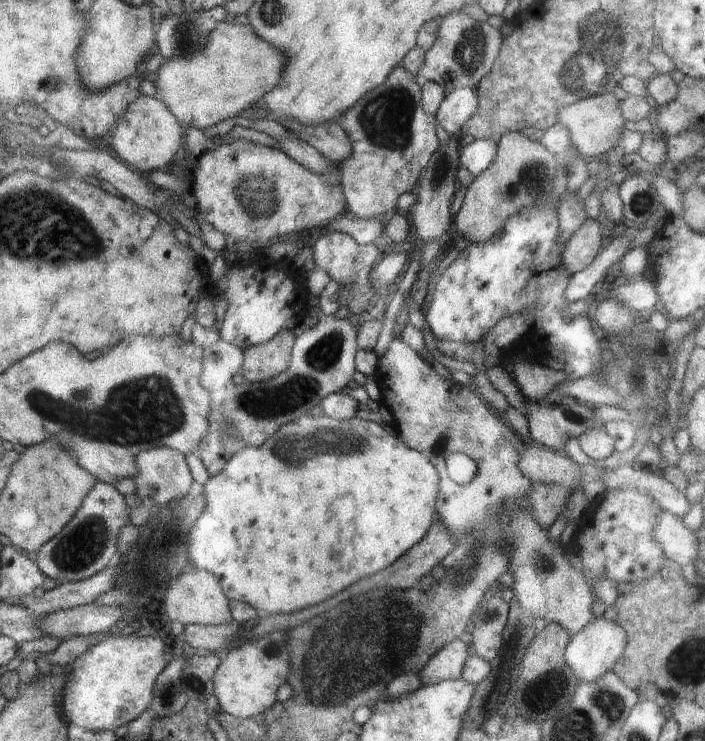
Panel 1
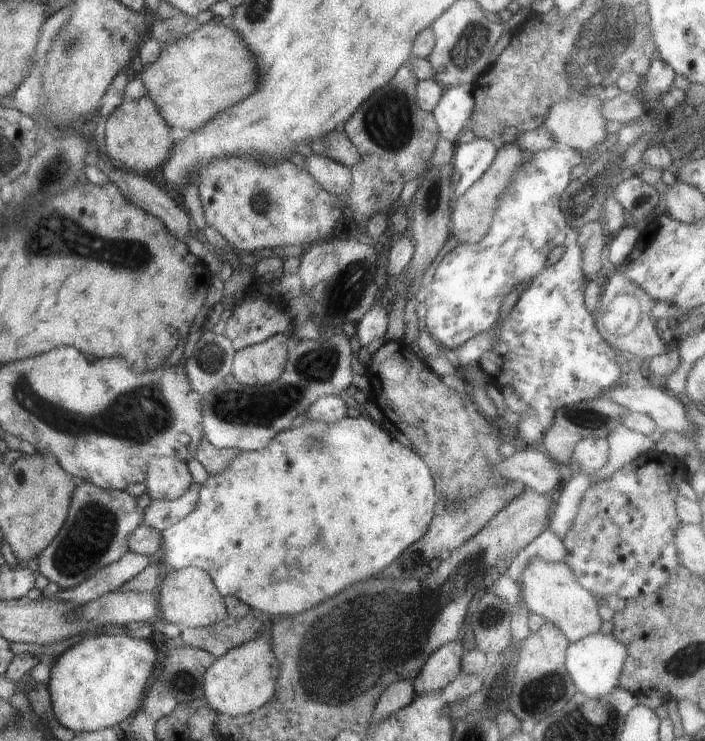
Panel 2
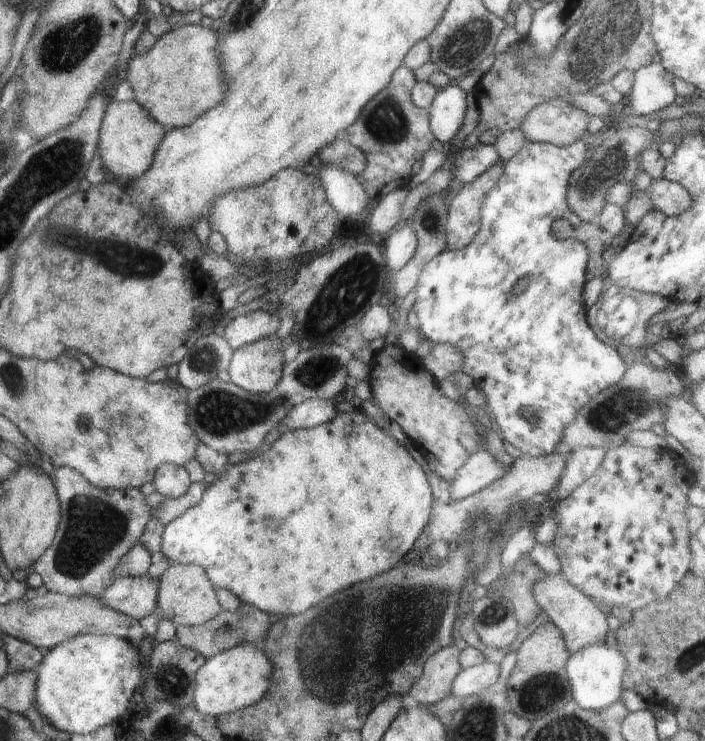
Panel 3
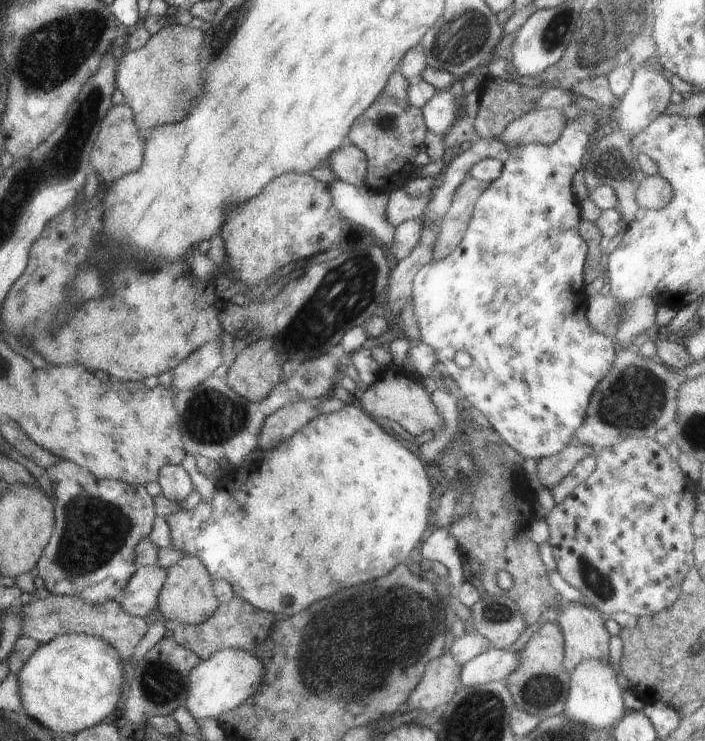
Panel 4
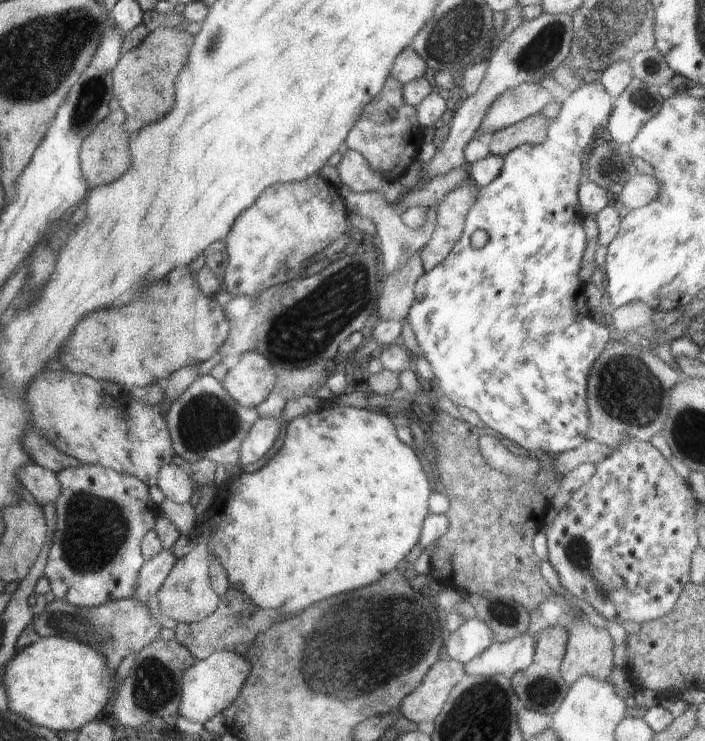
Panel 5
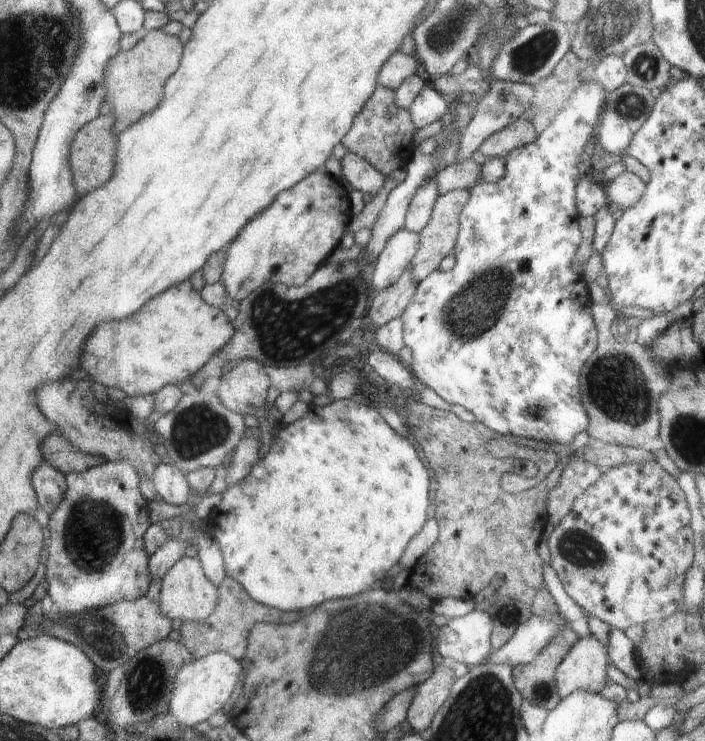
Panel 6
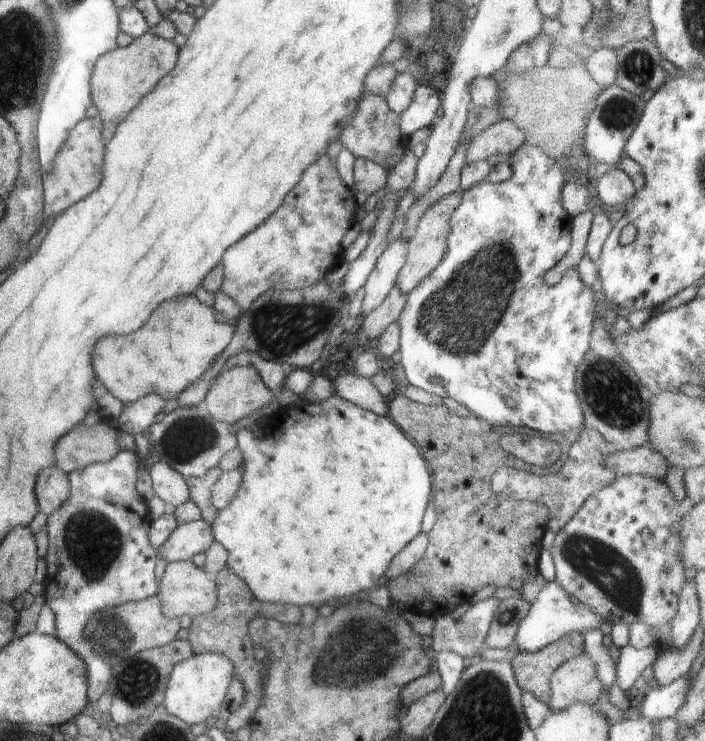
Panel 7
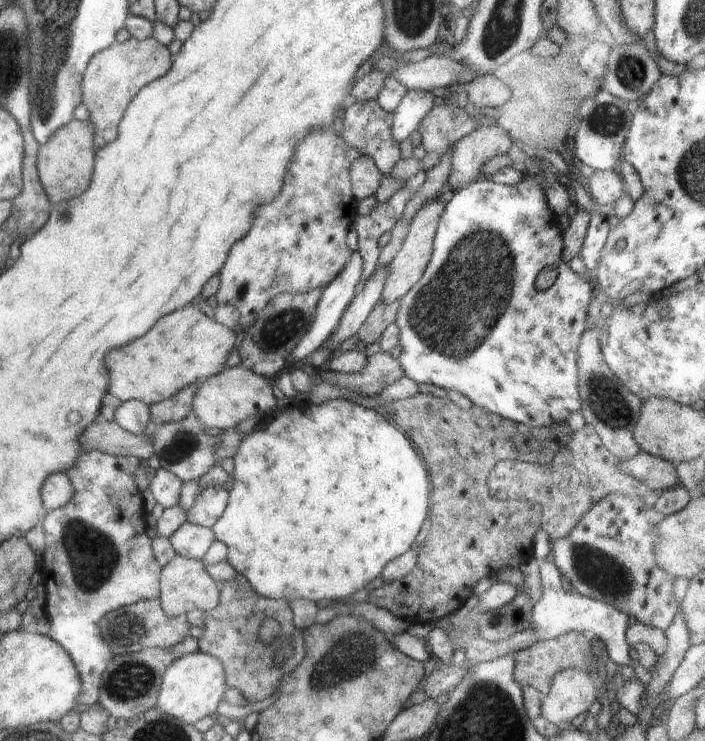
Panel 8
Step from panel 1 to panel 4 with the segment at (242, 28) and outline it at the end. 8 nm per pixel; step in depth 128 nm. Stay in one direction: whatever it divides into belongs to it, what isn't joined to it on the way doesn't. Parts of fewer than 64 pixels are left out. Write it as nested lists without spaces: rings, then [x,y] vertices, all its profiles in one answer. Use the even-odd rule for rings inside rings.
[[[166,25],[151,35],[146,46],[135,51],[125,50],[115,70],[115,87],[124,95],[125,104],[132,108],[138,130],[148,134],[156,126],[180,122],[190,100],[202,92],[204,74],[200,49],[204,33],[190,25]]]

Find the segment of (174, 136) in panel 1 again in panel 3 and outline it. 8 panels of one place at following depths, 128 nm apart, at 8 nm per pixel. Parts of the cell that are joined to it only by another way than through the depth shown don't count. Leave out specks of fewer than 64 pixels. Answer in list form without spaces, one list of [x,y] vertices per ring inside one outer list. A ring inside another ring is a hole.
[[[109,101],[99,130],[98,150],[104,166],[118,181],[129,183],[152,166],[154,154],[166,134],[163,126],[152,120],[148,110],[136,101]]]

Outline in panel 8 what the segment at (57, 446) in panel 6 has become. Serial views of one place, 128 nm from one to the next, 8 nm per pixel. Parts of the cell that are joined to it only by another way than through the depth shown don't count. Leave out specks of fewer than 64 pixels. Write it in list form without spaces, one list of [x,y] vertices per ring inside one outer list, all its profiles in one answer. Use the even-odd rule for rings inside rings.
[[[92,422],[78,438],[80,453],[98,450],[112,456],[136,456],[141,461],[149,459],[155,453],[152,446],[153,437],[147,432],[140,436],[126,432],[121,426],[112,422]]]

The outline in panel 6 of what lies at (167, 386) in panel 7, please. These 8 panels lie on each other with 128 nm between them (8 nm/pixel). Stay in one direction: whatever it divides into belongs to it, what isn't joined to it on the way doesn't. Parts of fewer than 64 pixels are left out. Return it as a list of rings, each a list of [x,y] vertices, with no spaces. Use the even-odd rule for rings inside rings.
[[[182,282],[178,286],[168,288],[158,298],[152,298],[148,304],[138,310],[132,318],[124,322],[102,322],[94,334],[84,344],[84,354],[80,364],[86,368],[90,378],[104,386],[114,386],[124,390],[127,396],[148,396],[154,394],[168,384],[183,383],[188,376],[202,372],[205,364],[232,338],[233,323],[228,321],[223,309],[210,306],[196,290],[190,288],[190,282]]]

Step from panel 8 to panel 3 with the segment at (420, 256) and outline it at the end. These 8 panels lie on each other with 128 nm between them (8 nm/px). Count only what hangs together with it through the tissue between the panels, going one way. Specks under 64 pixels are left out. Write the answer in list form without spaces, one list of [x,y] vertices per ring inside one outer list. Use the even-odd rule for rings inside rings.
[[[499,160],[474,182],[462,186],[447,209],[446,238],[447,249],[458,250],[468,246],[478,230],[485,194],[488,194],[504,172],[506,160]]]

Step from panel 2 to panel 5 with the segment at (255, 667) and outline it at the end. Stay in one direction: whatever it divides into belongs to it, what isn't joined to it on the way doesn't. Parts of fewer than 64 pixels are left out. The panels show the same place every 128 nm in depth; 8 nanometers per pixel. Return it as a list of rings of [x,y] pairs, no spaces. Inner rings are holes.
[[[220,650],[209,655],[208,658],[196,660],[190,668],[184,670],[182,675],[179,716],[204,725],[207,720],[232,706],[244,682],[248,680],[248,674],[250,674],[248,658],[234,651]]]

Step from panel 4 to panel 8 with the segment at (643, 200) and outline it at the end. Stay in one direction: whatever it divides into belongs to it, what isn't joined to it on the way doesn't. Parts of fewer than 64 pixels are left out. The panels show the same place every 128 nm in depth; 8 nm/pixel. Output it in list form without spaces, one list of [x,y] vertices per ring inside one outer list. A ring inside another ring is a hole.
[[[595,170],[588,179],[586,190],[601,211],[602,207],[608,206],[608,204],[614,205],[620,196],[625,194],[621,175],[612,170]]]

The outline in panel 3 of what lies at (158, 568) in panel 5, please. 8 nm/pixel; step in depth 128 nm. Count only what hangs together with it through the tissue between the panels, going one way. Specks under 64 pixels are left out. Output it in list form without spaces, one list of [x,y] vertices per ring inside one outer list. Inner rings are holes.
[[[149,576],[115,578],[102,592],[100,602],[126,616],[140,620],[158,611],[158,581]]]

